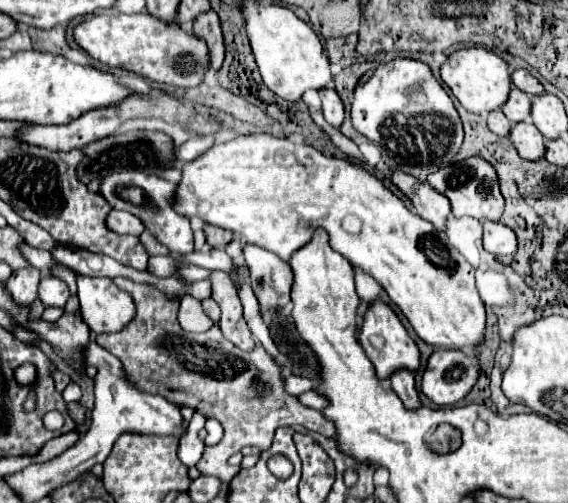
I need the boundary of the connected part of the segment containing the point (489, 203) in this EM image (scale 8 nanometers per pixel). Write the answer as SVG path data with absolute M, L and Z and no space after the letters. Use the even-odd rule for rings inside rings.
M480 155L468 157L468 159L458 161L458 163L450 163L450 165L438 169L436 173L430 173L428 175L428 183L438 193L442 193L442 195L446 195L450 199L454 217L470 215L470 217L476 217L480 221L486 221L486 219L498 221L500 215L502 215L502 211L504 211L504 197L500 193L498 173L492 167L492 163L488 163L486 159L482 159Z

